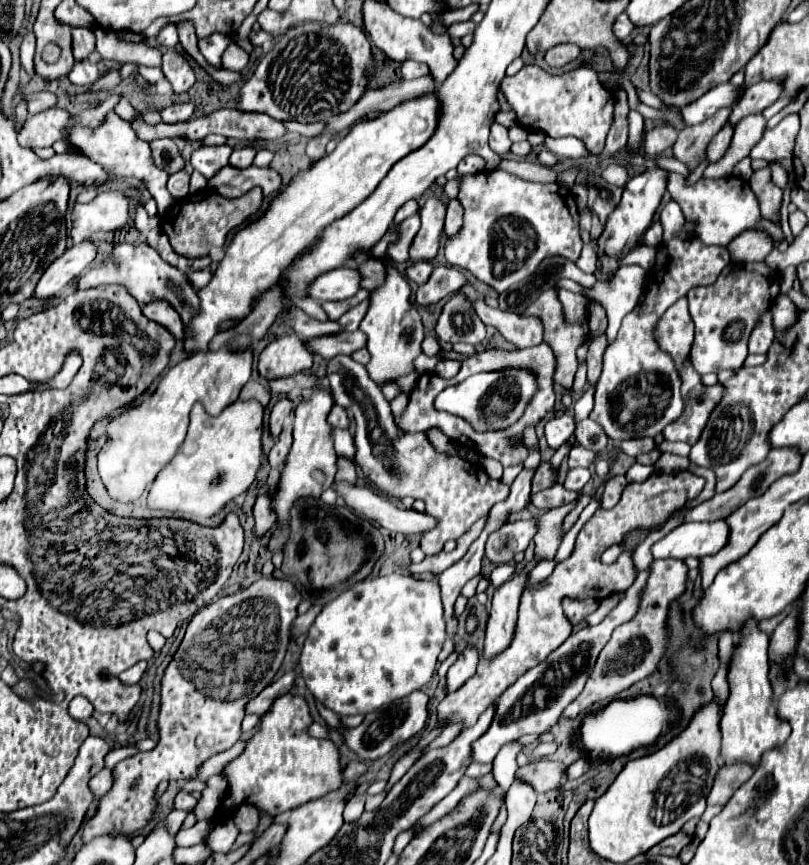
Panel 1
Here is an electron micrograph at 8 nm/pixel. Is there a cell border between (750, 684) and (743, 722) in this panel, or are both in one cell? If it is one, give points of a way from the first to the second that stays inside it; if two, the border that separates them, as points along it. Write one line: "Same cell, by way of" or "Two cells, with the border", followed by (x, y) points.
Same cell, by way of (742, 702)

